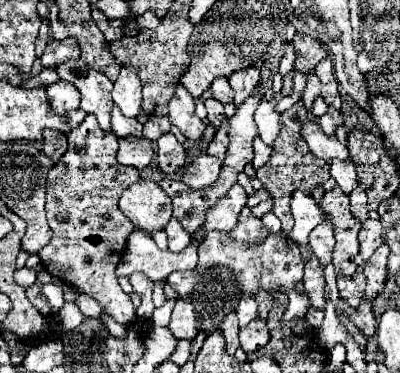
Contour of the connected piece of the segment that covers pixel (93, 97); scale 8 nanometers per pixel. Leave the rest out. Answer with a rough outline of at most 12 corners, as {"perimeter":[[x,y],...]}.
{"perimeter":[[79,60],[55,66],[81,108],[111,130],[113,82]]}

